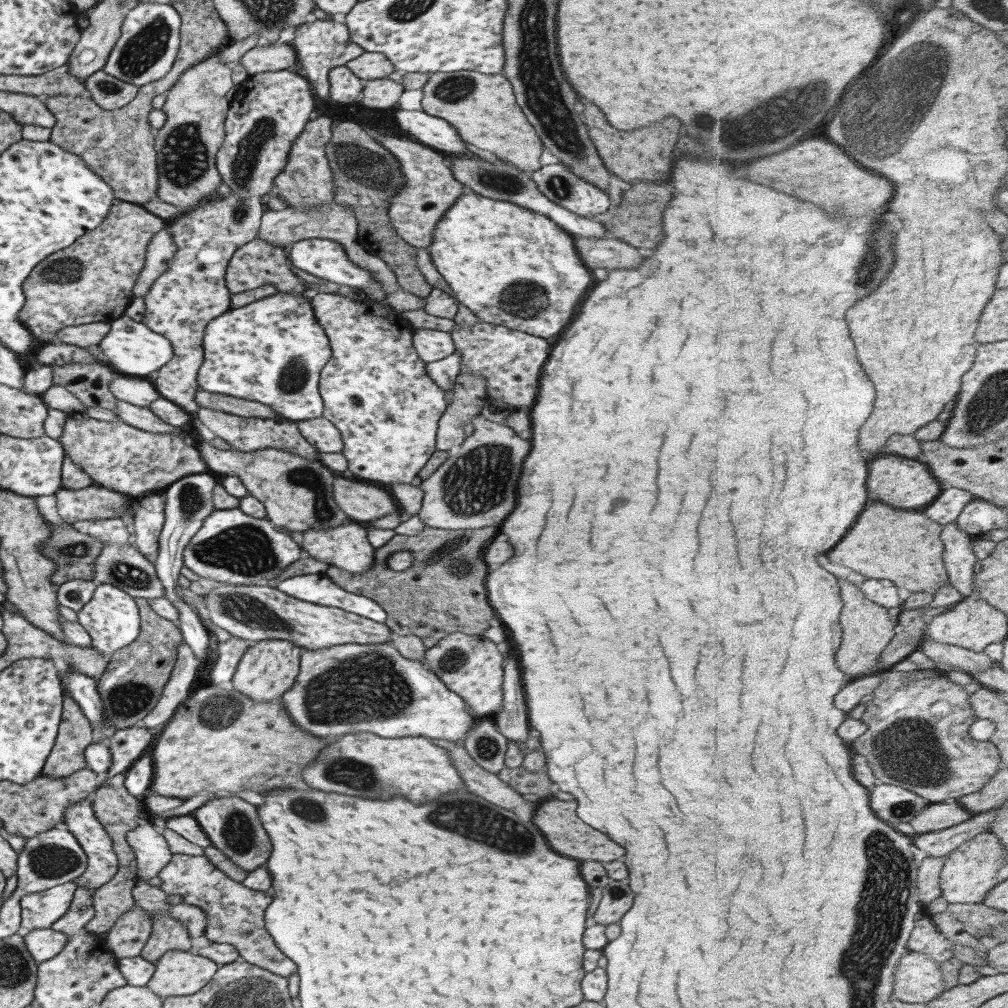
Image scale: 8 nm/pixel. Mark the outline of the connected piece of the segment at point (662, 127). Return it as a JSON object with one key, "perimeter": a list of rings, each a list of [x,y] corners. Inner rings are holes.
{"perimeter":[[[590,102],[586,104],[584,118],[586,118],[588,136],[608,171],[631,184],[634,182],[651,183],[653,180],[670,178],[672,148],[676,146],[678,132],[680,132],[680,120],[678,118],[670,116],[670,118],[666,118],[654,126],[642,128],[642,130],[633,129],[629,133],[620,131],[620,136],[618,136],[618,134],[614,134],[614,128],[610,130],[610,126],[606,126],[606,118],[602,118],[602,116],[604,116],[602,110],[598,110],[594,104],[590,104]],[[646,136],[652,136],[652,138],[646,138]]]}

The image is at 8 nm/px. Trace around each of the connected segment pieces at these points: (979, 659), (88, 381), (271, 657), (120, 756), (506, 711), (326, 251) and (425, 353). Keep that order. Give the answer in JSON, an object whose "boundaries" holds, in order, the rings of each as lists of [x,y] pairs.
{"boundaries":[[[[927,638],[923,643],[923,651],[939,665],[939,669],[944,664],[960,667],[964,672],[972,677],[977,675],[978,671],[991,669],[1000,664],[985,651],[978,652],[963,646],[950,643],[943,643],[936,639]]],[[[69,362],[64,366],[52,364],[53,385],[64,386],[85,406],[115,410],[119,399],[110,390],[110,383],[118,375],[108,364]]],[[[272,639],[251,643],[241,656],[230,687],[256,702],[282,702],[283,694],[294,687],[294,681],[300,672],[301,650],[300,646],[287,640]]],[[[134,725],[125,729],[118,729],[108,740],[108,748],[112,753],[112,766],[107,774],[100,777],[101,782],[127,770],[142,756],[142,752],[154,740],[154,733]]],[[[508,656],[504,668],[504,700],[501,708],[492,715],[498,730],[509,740],[505,754],[505,767],[518,768],[529,751],[525,742],[528,736],[529,718],[526,714],[522,676],[516,656]]],[[[310,238],[306,240],[299,240],[295,242],[289,248],[290,260],[296,268],[313,274],[318,278],[325,278],[330,282],[336,282],[342,286],[351,286],[355,292],[359,292],[361,296],[366,294],[371,295],[377,299],[384,294],[381,284],[373,279],[373,276],[369,274],[369,270],[356,266],[353,262],[350,262],[347,252],[344,247],[335,240],[328,238]]],[[[416,328],[413,331],[412,344],[425,363],[433,363],[455,352],[452,339],[451,334],[447,332]]]]}

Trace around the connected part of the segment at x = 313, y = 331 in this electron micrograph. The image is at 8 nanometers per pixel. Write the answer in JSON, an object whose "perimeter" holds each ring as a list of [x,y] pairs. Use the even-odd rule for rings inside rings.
{"perimeter":[[[277,290],[276,294],[261,298],[260,300],[256,300],[256,302],[251,302],[246,306],[233,309],[230,308],[224,314],[219,314],[214,320],[211,320],[208,323],[203,336],[204,356],[202,366],[200,367],[197,376],[198,386],[200,389],[207,390],[211,393],[225,394],[266,404],[266,406],[273,408],[277,412],[278,420],[286,419],[297,423],[301,420],[318,418],[323,414],[323,398],[319,391],[321,370],[326,366],[326,363],[330,360],[332,354],[328,339],[325,330],[318,324],[313,306],[311,305],[311,300],[308,299],[308,297],[301,295],[300,293],[285,293]]]}

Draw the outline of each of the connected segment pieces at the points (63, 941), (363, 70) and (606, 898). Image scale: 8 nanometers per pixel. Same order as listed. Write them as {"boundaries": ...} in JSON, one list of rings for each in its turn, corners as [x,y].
{"boundaries":[[[[52,928],[30,929],[23,932],[27,951],[39,962],[54,958],[67,945],[68,937]]],[[[364,51],[358,58],[346,63],[346,68],[364,82],[387,78],[395,70],[385,54]]],[[[618,880],[610,882],[604,892],[602,892],[602,902],[600,908],[596,909],[595,922],[606,926],[620,922],[620,918],[630,910],[634,900],[634,892],[628,886],[628,880]]]]}

